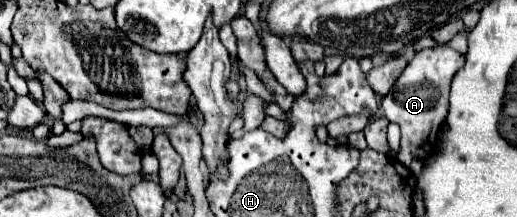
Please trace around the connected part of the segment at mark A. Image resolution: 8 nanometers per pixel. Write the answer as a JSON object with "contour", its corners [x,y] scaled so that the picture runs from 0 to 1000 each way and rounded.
{"contour":[[[818,226],[799,263],[799,281],[791,281],[760,410],[737,456],[745,539],[776,585],[776,687],[768,705],[768,733],[783,770],[791,770],[799,733],[826,724],[822,687],[834,696],[834,659],[845,659],[849,594],[868,502],[868,392],[880,336],[896,309],[896,290],[899,263],[876,226]]]}

